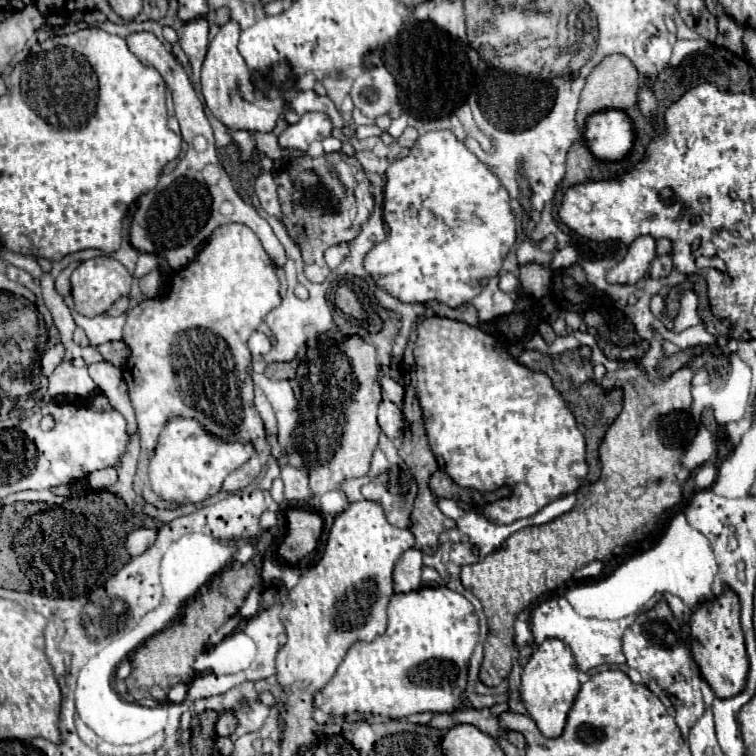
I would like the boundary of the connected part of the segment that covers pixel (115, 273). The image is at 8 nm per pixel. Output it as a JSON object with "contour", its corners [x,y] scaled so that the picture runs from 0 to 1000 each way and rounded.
{"contour":[[[143,339],[114,344],[95,360],[95,392],[101,402],[98,410],[116,421],[138,415],[159,392],[167,392],[172,386],[172,376],[175,376],[175,362],[156,344]]]}

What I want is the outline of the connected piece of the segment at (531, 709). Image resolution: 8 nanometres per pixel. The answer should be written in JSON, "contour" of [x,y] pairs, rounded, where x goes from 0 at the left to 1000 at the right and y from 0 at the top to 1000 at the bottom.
{"contour":[[[735,844],[720,847],[690,886],[688,923],[701,950],[709,955],[709,960],[722,976],[738,976],[746,968],[749,950],[762,926],[765,913],[767,913],[765,881],[762,881],[762,873],[754,857]]]}

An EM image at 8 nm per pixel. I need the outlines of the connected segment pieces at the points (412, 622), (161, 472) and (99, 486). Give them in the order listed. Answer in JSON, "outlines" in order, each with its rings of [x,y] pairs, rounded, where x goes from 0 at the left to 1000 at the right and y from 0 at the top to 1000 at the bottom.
{"outlines":[[[[579,775],[579,778],[556,778],[548,783],[537,783],[537,786],[521,786],[516,791],[513,799],[513,833],[505,841],[497,841],[492,849],[468,849],[463,854],[463,860],[458,862],[455,873],[450,876],[444,892],[439,894],[439,899],[426,910],[426,921],[429,921],[429,931],[423,934],[423,939],[437,942],[439,947],[458,947],[458,944],[503,944],[511,950],[534,950],[542,944],[553,944],[553,942],[598,942],[606,931],[608,931],[608,918],[606,913],[616,913],[616,897],[619,897],[619,873],[627,862],[632,852],[632,815],[627,810],[627,802],[606,783],[590,778],[590,775]]],[[[230,550],[222,556],[201,601],[198,643],[222,664],[262,667],[291,651],[296,632],[328,611],[336,601],[331,585],[299,585],[291,577],[280,577],[267,566],[259,553]]],[[[135,619],[116,630],[116,638],[124,648],[138,648],[153,638],[153,619]]]]}

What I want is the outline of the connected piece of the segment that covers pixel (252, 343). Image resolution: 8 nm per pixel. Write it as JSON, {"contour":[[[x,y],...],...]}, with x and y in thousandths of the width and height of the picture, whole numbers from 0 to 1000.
{"contour":[[[336,439],[331,444],[331,450],[328,450],[328,460],[331,460],[331,466],[333,466],[336,474],[349,471],[349,468],[357,466],[357,450],[347,439]]]}

